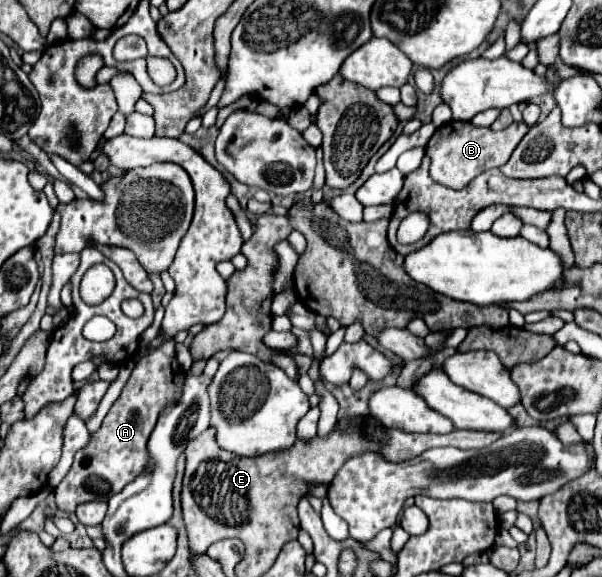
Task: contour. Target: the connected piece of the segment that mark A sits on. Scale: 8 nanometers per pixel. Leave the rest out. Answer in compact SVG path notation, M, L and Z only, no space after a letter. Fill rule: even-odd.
M166 339L160 347L146 351L126 381L120 397L110 407L102 427L90 437L88 445L74 455L74 463L60 485L54 489L56 505L64 511L76 511L80 503L108 501L120 493L148 465L146 443L160 411L180 397L182 369L176 361L174 339Z

